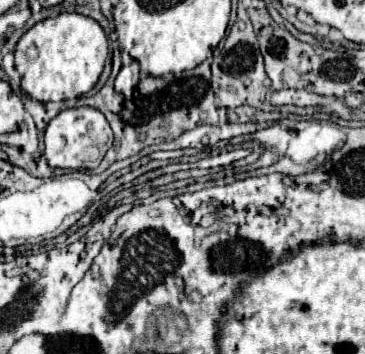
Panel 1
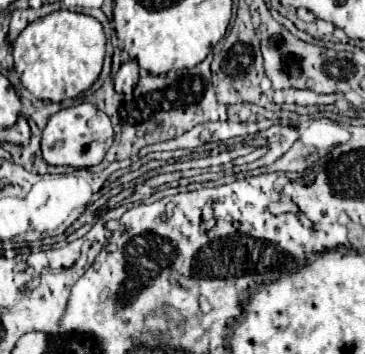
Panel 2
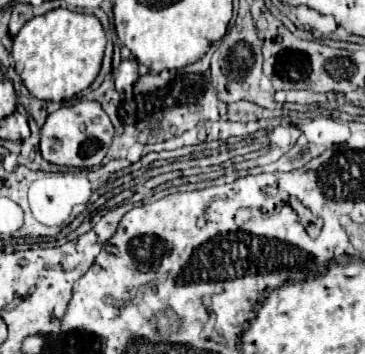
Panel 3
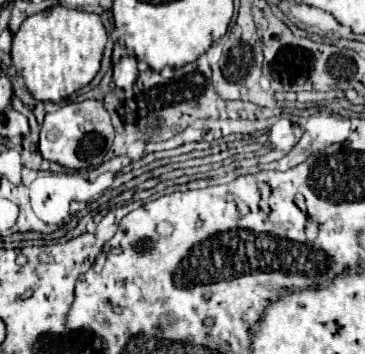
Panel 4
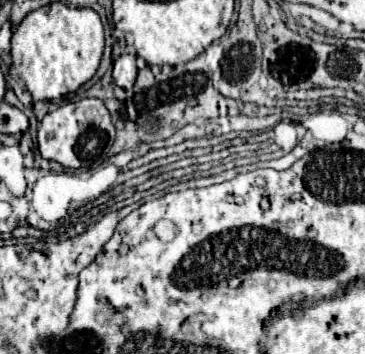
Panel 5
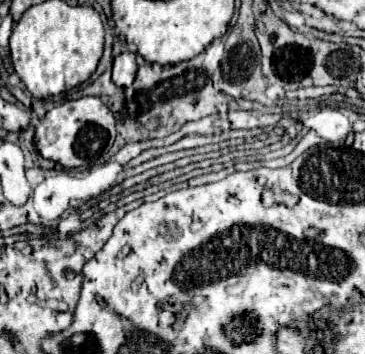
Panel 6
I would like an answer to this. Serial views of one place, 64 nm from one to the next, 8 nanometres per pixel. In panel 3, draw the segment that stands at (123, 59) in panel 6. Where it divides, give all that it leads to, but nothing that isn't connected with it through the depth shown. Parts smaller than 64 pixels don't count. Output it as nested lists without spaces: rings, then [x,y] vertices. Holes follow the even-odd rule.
[[[125,59],[113,71],[115,88],[126,98],[132,98],[132,88],[139,77],[138,67],[135,59]]]

